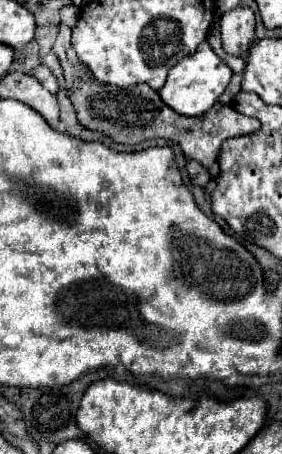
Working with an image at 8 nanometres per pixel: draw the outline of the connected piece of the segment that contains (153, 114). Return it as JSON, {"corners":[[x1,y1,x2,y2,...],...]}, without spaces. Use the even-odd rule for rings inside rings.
{"corners":[[61,24,61,30,55,40,53,50,59,56,59,62,61,62,61,68,65,74,65,94,69,96,79,122,87,130,99,130,119,144,139,144,143,140,167,138,181,146,181,152,187,160,197,160,203,168,209,168,217,160,223,140,255,132,261,126,255,118,243,116,237,110,233,110,233,106,215,104,203,116,189,118,189,116,175,114,161,100,157,90,153,90,147,84,141,84,141,86,135,84,131,88,117,88,117,86,105,84,105,82,99,82,97,78,93,78,89,66,83,64,77,58,75,50,71,48,71,28,65,24]]}

